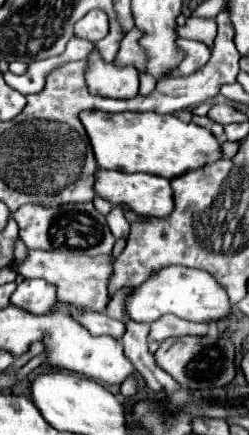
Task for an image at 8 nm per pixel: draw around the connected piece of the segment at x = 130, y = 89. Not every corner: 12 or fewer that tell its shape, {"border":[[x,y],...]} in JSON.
{"border":[[88,59],[86,83],[92,95],[130,99],[138,95],[138,71],[98,65]]}

